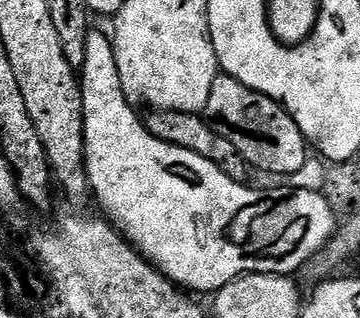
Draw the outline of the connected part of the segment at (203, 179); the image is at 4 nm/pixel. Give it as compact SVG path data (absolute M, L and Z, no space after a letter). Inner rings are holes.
M89 31L84 38L84 62L79 65L78 79L80 82L80 93L82 94L82 106L84 107L84 165L88 171L88 183L91 195L96 195L100 208L105 217L118 229L121 236L141 253L145 260L152 265L156 271L167 276L173 284L184 290L196 292L219 293L232 280L238 279L245 273L264 275L289 276L296 274L296 271L307 262L308 259L319 257L319 254L335 235L338 227L337 213L333 212L331 206L326 202L323 191L315 192L310 189L298 189L282 187L274 190L264 190L249 186L239 179L233 178L229 173L224 172L213 160L202 158L185 148L179 148L173 144L162 142L148 133L144 126L143 119L138 115L137 109L126 99L124 91L120 88L117 66L114 62L114 52L109 33Z

